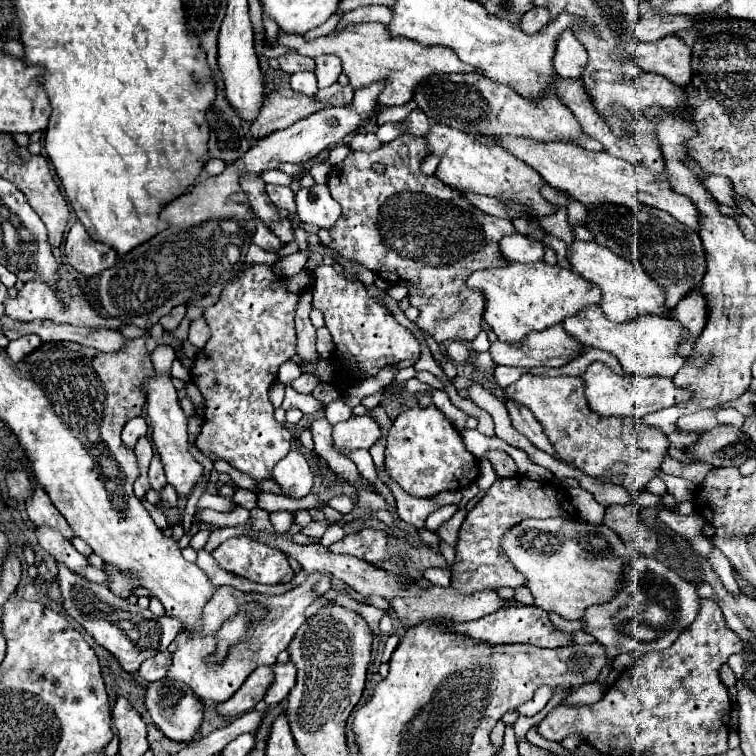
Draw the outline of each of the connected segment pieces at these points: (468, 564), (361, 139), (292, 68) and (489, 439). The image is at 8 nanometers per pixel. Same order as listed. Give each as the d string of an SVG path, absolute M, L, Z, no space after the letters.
M527 476L519 478L497 478L497 482L487 490L487 494L481 498L481 502L467 514L457 542L457 556L453 564L453 578L451 586L459 590L461 594L473 594L477 590L487 588L499 588L499 586L523 586L525 580L513 572L513 566L497 552L499 538L505 528L511 528L513 524L539 516L539 518L551 518L551 516L565 516L565 518L577 518L567 494L553 484L541 484L537 480L529 480Z
M357 132L357 134L349 136L347 144L349 144L351 150L365 150L365 152L377 150L381 146L381 142L377 140L377 136L369 134L369 132Z
M287 54L279 58L279 66L281 70L287 74L295 74L295 72L313 72L315 70L315 60L309 56L301 56L301 54Z
M461 430L461 440L467 446L467 450L477 458L483 458L487 450L507 450L509 448L507 442L499 440L497 436L485 436L479 430Z

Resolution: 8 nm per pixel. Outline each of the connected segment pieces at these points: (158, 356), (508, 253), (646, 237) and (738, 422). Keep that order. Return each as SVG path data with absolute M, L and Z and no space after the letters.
M157 346L151 354L151 360L153 360L153 366L157 372L169 372L171 370L171 362L175 360L175 350L169 348L169 346Z
M519 232L503 236L499 242L499 250L505 260L515 260L515 262L543 260L543 244L523 236Z
M619 204L587 206L587 220L583 224L597 244L607 246L617 256L641 264L641 268L663 288L665 304L673 310L679 298L687 296L701 286L707 270L705 248L697 232L685 228L663 210L655 208L629 208Z
M725 408L721 410L721 424L727 424L727 426L733 426L733 428L741 428L743 426L743 414L737 412L735 408Z

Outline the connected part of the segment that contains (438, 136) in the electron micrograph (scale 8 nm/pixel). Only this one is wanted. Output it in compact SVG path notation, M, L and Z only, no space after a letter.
M431 124L429 134L423 136L423 140L427 142L427 152L441 160L435 176L447 186L457 190L471 190L485 196L513 198L531 206L539 214L551 214L555 210L555 206L543 200L539 194L539 188L545 184L545 180L533 168L529 168L511 152L507 152L503 146L483 144L465 132L443 124Z

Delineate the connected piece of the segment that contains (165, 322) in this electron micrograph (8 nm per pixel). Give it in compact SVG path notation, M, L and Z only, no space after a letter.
M179 304L179 306L175 306L167 316L161 318L161 326L163 326L165 330L175 330L175 328L179 326L179 322L183 320L183 316L185 316L185 304Z

